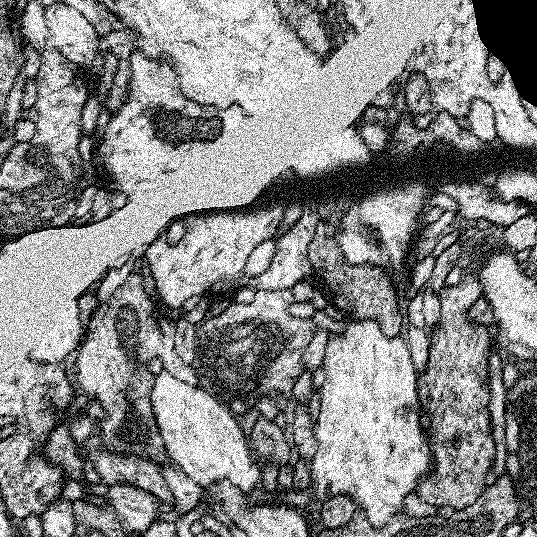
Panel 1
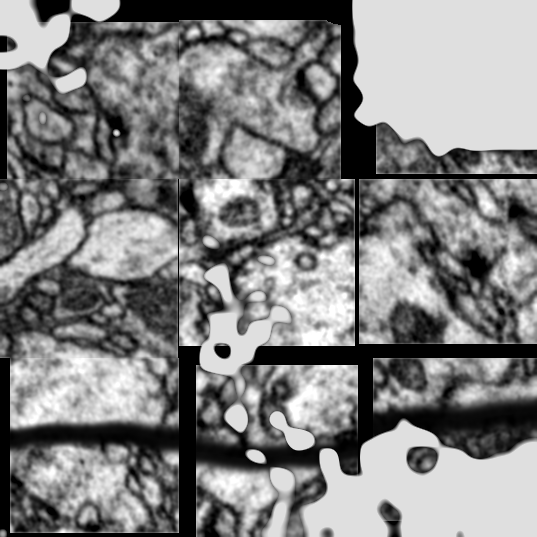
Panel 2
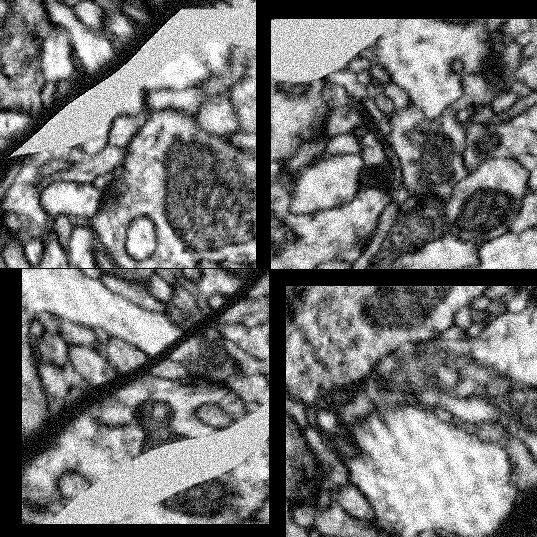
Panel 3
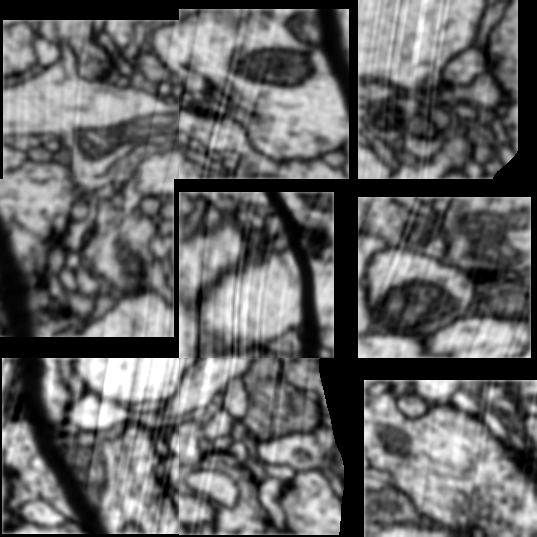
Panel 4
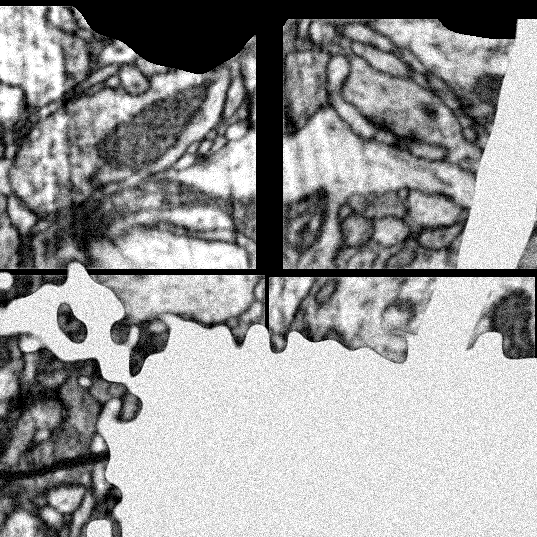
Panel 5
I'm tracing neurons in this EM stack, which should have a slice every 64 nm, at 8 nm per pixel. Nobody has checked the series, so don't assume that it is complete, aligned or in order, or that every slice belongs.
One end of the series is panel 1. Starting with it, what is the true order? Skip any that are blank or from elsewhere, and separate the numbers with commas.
1, 2, 4, 3, 5

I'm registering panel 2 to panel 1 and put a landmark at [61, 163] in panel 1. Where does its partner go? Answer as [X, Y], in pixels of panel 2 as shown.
[395, 193]

